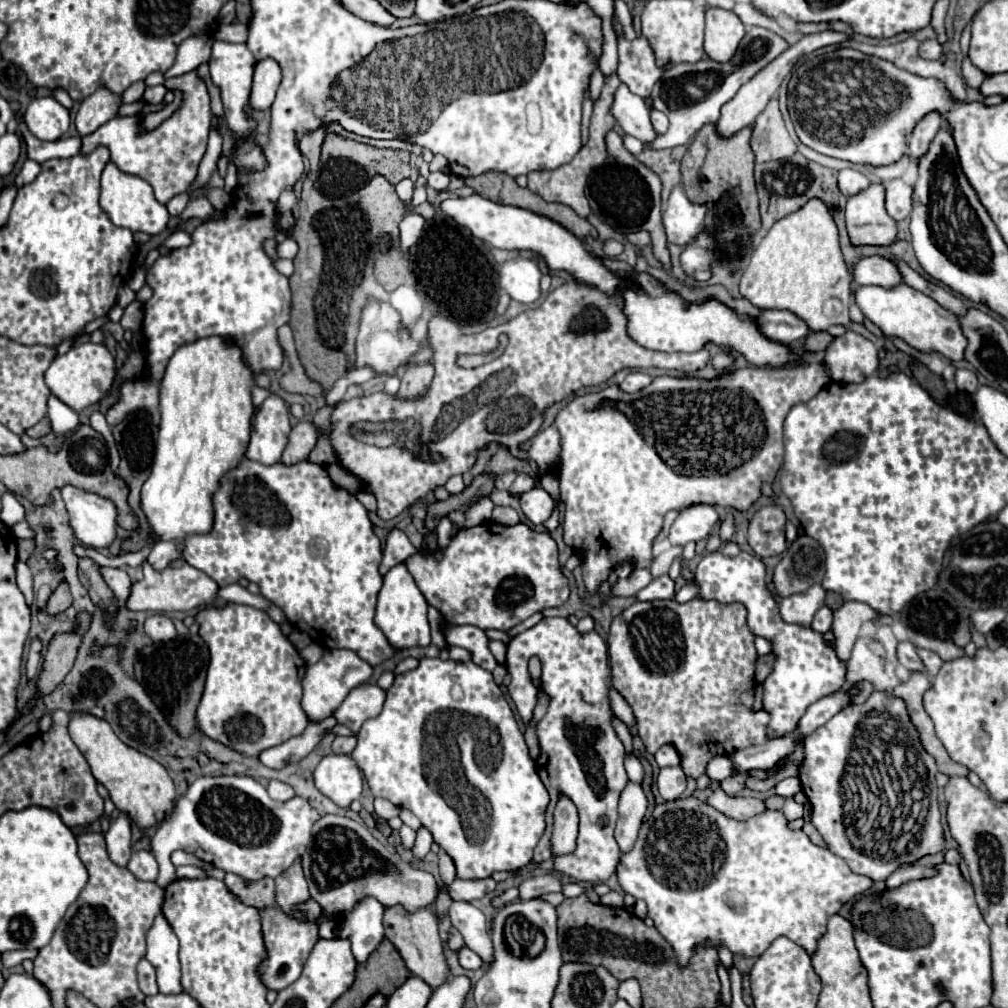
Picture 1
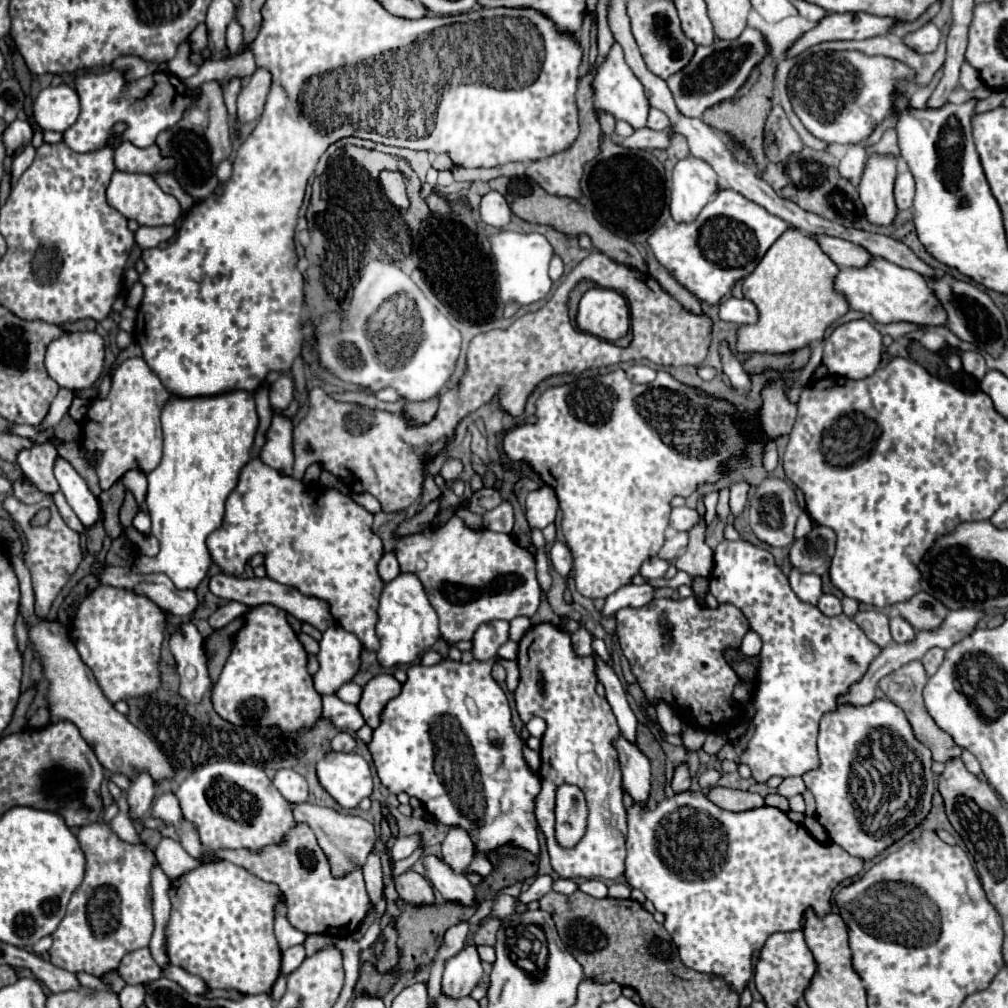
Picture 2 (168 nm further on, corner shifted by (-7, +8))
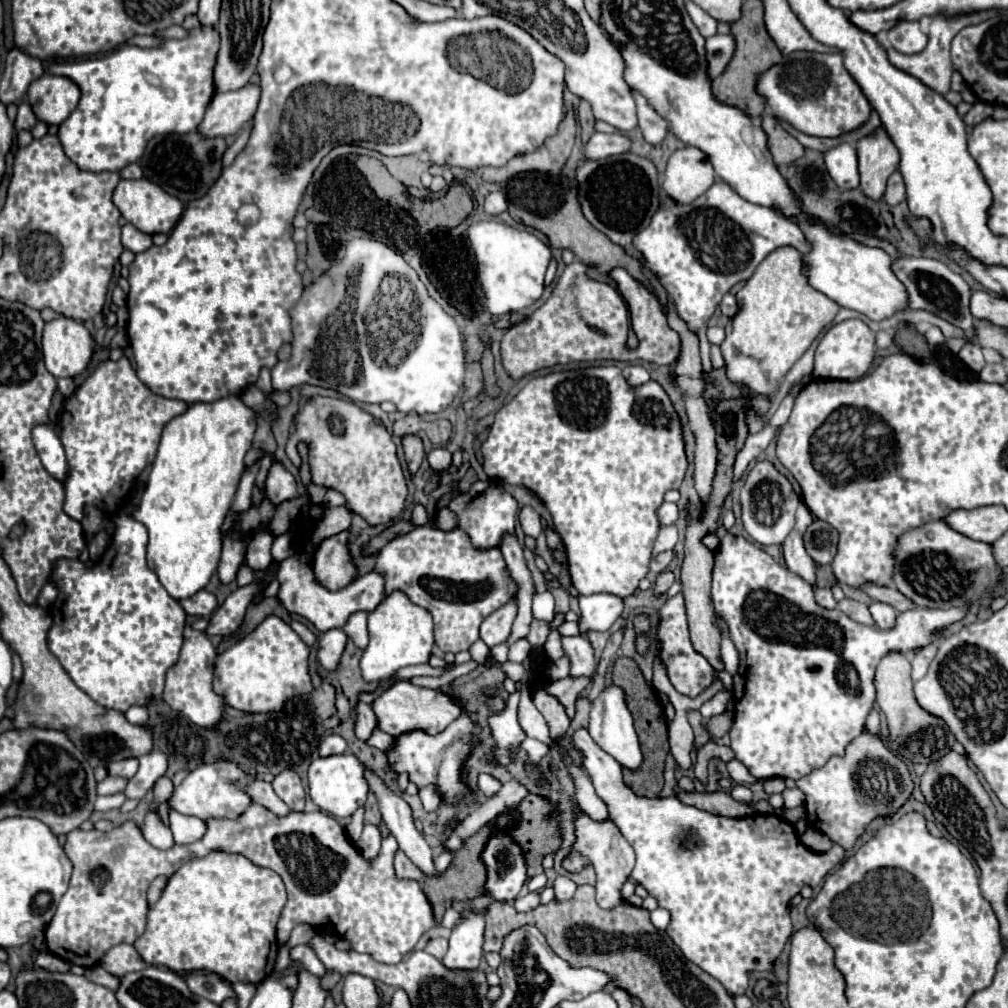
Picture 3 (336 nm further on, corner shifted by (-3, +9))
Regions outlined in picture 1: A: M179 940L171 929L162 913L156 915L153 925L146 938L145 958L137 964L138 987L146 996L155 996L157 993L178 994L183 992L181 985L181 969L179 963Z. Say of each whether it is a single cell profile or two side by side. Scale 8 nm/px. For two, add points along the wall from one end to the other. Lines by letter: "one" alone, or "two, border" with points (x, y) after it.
A: two, border (143, 958), (154, 968), (157, 990), (159, 992)

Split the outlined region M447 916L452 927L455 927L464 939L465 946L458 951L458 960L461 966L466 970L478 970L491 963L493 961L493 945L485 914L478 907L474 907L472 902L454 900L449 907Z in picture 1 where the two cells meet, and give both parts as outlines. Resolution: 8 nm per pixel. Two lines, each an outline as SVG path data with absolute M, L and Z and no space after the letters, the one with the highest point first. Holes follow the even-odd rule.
M452 901L447 914L452 927L455 927L461 933L465 946L477 953L483 959L484 966L493 961L493 945L491 942L490 932L488 930L488 922L486 922L485 914L478 907L474 907L472 902Z
M464 946L458 951L458 956L459 963L466 970L478 970L480 967L485 967L483 959L481 959L477 953L474 953L474 951L467 948L467 946Z

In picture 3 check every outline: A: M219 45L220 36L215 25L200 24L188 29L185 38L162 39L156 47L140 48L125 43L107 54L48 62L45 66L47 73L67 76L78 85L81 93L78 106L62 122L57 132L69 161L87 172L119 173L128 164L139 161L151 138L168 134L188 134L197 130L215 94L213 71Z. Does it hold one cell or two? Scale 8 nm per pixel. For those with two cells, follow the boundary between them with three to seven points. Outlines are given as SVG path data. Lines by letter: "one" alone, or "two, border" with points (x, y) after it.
A: one

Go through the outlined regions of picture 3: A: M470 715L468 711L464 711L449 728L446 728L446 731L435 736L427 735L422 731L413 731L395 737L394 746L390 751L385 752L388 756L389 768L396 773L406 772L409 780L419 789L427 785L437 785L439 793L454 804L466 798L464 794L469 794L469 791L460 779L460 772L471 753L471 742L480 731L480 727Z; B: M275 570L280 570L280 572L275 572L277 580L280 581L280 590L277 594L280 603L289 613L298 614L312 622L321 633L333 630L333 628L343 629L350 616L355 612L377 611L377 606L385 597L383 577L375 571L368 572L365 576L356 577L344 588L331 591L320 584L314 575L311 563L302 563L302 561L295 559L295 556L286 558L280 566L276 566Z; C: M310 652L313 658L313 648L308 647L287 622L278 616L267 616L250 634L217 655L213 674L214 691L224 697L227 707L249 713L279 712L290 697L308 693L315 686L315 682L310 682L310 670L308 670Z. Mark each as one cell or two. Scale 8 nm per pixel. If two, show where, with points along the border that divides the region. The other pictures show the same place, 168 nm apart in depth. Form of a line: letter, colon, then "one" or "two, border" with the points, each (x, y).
A: one
B: one
C: one

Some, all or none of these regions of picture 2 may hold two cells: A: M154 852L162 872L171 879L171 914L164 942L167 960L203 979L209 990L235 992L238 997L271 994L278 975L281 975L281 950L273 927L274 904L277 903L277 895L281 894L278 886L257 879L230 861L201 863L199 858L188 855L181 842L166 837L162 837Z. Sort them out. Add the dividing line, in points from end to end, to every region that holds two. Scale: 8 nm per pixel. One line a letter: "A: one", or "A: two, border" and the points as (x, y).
A: two, border (201, 864), (186, 872), (171, 880)

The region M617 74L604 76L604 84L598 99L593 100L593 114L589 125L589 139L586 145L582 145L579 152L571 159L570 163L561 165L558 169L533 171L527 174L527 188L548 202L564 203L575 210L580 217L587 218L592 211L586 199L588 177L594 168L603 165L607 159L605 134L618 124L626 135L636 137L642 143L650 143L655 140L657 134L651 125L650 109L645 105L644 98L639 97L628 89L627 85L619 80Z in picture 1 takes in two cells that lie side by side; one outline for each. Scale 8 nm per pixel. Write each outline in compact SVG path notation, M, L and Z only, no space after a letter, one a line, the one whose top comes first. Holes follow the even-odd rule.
M617 74L604 76L601 94L598 96L598 99L593 100L593 114L590 120L591 125L589 125L589 139L586 145L582 145L570 163L561 165L558 169L533 171L526 176L528 180L527 188L529 188L531 192L543 197L543 199L548 202L564 203L571 207L571 209L574 209L577 215L584 218L587 218L587 216L592 213L588 200L586 199L588 177L594 172L594 168L598 168L598 166L603 165L603 162L606 161L607 148L605 145L605 134L616 125L616 121L613 115L611 115L611 105L613 103L613 94L615 94L615 90L617 90L617 87L622 83L617 76Z
M624 83L613 94L611 115L624 134L636 137L642 143L650 143L657 137L651 125L650 109L645 105L644 98L632 93Z

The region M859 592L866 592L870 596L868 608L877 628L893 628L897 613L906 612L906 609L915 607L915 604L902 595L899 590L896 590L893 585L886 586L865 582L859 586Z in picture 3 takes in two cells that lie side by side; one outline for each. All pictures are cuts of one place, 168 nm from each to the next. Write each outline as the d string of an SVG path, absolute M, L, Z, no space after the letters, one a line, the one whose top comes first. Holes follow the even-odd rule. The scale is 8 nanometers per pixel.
M865 582L859 586L859 592L866 592L868 600L883 602L883 604L890 605L891 608L897 610L897 613L906 612L906 609L912 609L915 604L906 596L902 595L899 590L896 590L893 585L878 585L872 582Z
M878 601L868 602L868 608L877 628L890 629L894 627L897 610Z

